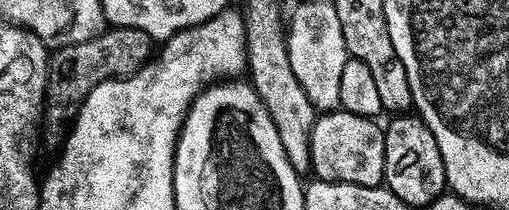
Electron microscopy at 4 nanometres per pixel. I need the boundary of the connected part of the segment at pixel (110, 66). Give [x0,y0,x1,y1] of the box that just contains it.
[43,27,154,136]

